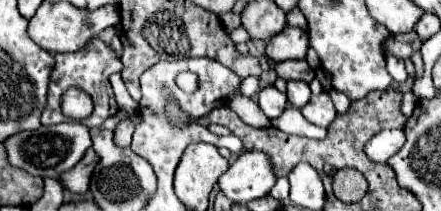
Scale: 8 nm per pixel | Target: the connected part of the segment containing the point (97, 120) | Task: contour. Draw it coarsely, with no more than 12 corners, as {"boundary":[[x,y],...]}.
{"boundary":[[100,39],[58,53],[42,125],[64,123],[62,93],[84,89],[94,103],[88,127],[118,113],[108,81],[120,57]]}

